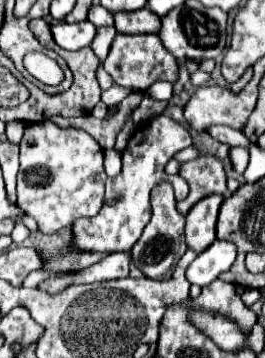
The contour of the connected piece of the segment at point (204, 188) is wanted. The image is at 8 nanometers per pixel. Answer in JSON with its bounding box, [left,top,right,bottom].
[178,156,230,216]

